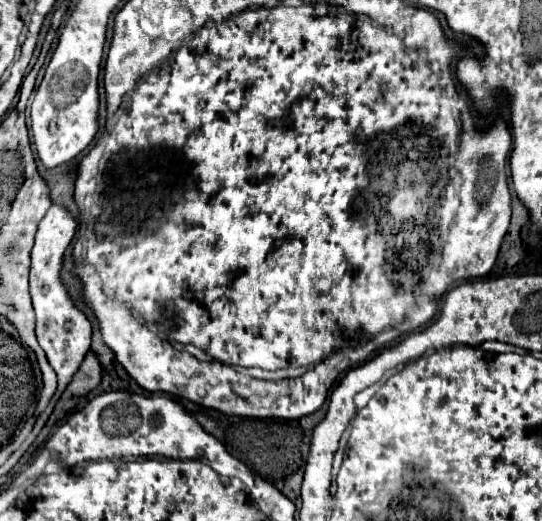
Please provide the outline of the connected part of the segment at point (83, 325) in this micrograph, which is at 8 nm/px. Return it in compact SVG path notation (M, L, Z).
M53 204L45 218L39 222L39 230L35 234L35 246L31 252L31 274L29 274L29 294L33 300L35 316L37 316L37 326L35 326L35 336L45 350L45 356L51 364L51 368L57 374L57 384L69 384L73 374L77 372L79 364L83 362L85 354L89 352L91 344L91 322L87 316L75 308L75 304L69 300L69 294L65 286L59 280L59 268L63 260L65 248L71 244L75 236L75 220L71 214Z

